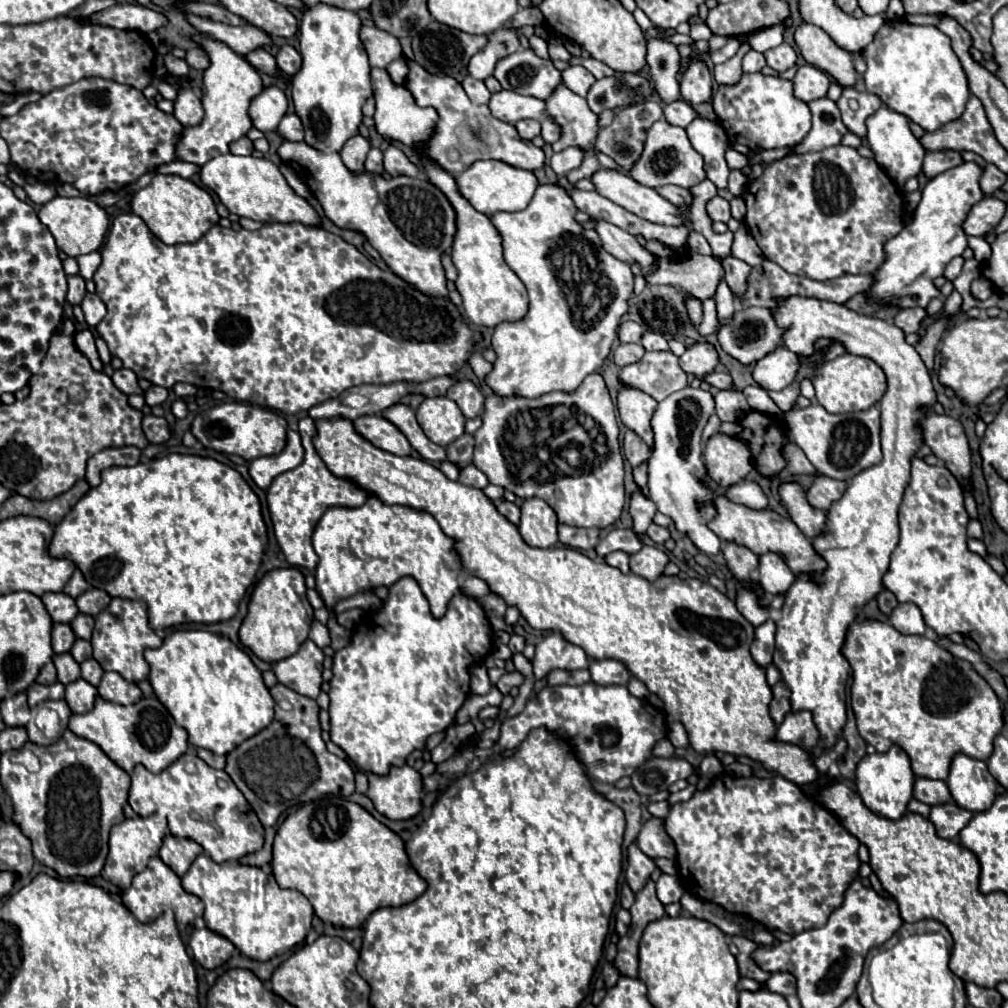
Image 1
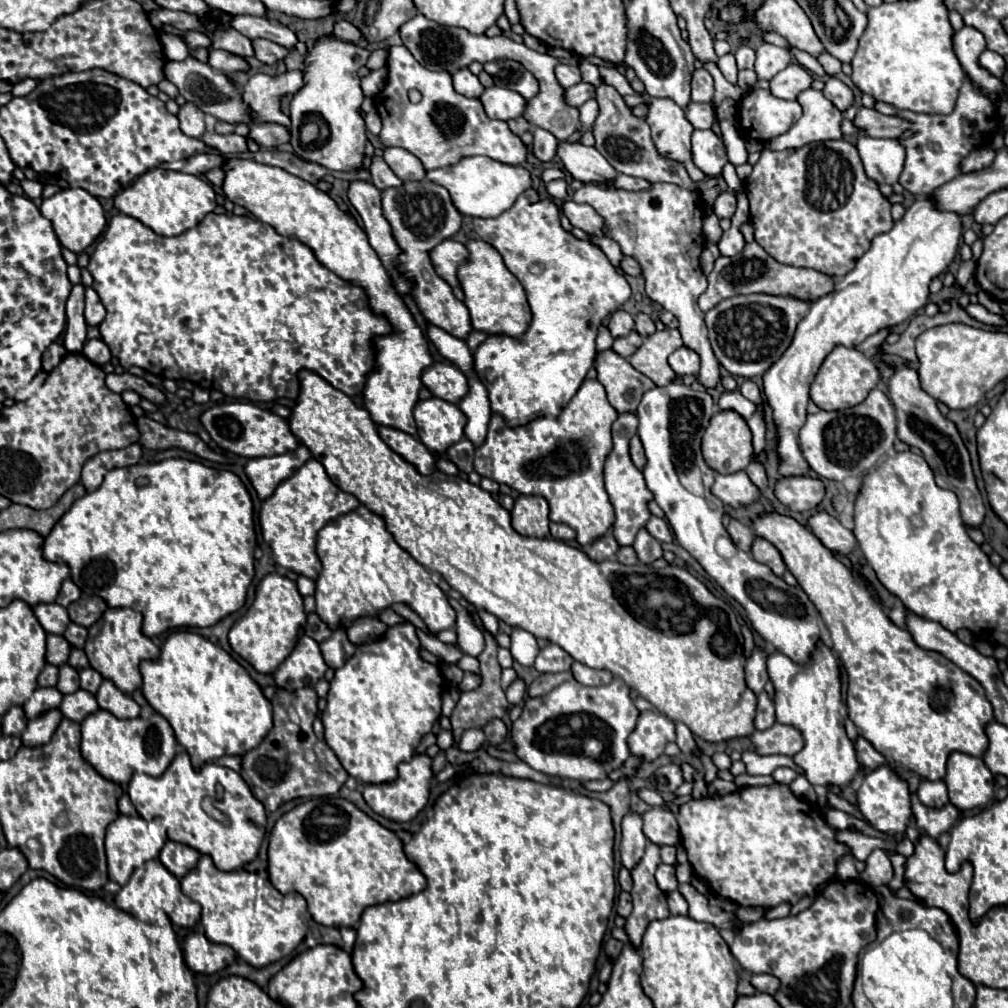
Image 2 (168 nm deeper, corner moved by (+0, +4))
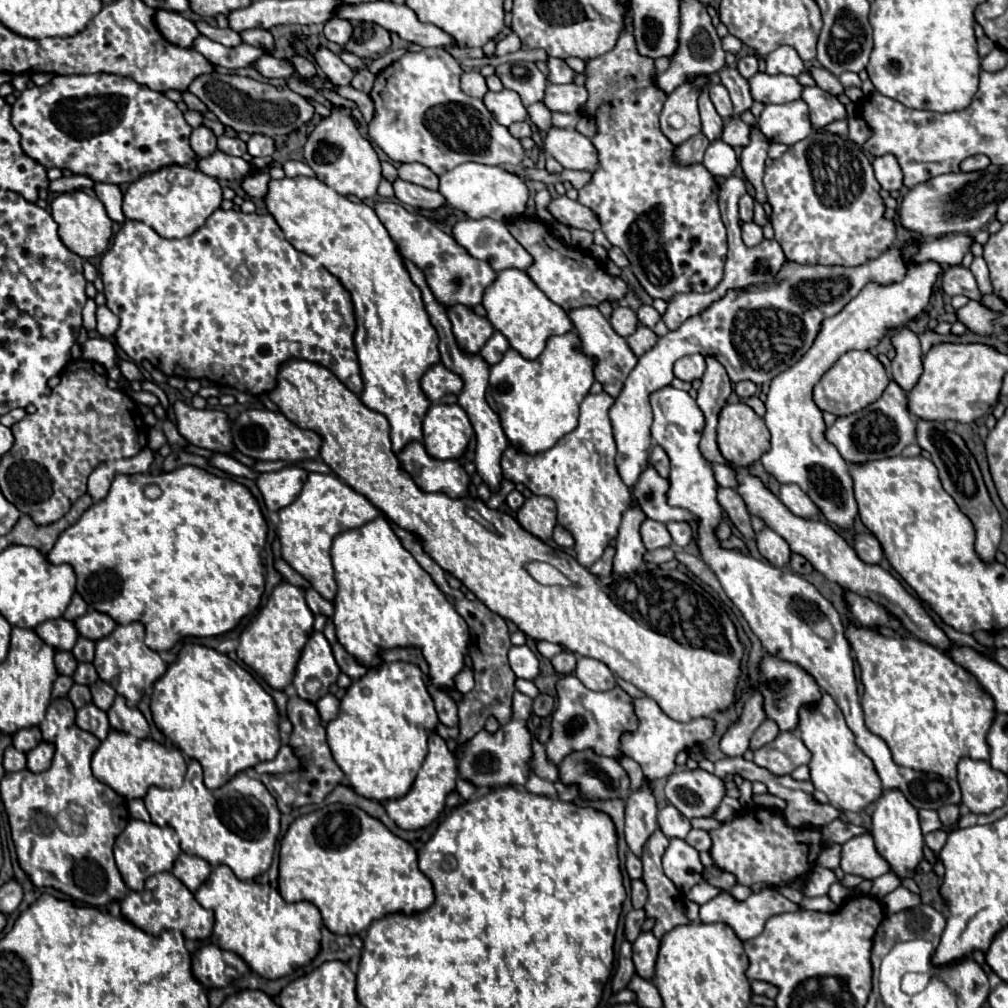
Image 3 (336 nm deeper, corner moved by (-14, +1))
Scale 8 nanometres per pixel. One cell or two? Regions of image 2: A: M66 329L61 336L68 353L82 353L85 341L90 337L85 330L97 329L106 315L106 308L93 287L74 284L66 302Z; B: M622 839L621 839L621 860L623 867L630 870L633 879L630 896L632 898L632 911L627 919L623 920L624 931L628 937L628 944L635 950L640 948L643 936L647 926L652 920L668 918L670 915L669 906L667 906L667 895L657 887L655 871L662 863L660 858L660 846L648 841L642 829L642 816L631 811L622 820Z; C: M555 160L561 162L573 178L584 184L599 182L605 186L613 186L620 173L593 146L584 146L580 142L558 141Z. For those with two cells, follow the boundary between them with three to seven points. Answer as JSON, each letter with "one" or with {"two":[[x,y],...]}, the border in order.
{"A":{"two":[[86,288],[83,294],[83,317],[84,322],[89,328]]},"B":{"two":[[648,841],[644,854],[630,871]]},"C":"one"}

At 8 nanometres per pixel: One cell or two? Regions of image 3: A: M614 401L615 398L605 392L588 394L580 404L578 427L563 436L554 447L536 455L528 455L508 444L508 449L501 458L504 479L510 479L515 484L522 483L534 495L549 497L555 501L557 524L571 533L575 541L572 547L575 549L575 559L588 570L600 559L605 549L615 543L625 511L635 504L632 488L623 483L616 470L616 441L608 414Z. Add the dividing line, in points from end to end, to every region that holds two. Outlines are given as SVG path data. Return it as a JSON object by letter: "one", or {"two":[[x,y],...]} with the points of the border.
{"A":"one"}

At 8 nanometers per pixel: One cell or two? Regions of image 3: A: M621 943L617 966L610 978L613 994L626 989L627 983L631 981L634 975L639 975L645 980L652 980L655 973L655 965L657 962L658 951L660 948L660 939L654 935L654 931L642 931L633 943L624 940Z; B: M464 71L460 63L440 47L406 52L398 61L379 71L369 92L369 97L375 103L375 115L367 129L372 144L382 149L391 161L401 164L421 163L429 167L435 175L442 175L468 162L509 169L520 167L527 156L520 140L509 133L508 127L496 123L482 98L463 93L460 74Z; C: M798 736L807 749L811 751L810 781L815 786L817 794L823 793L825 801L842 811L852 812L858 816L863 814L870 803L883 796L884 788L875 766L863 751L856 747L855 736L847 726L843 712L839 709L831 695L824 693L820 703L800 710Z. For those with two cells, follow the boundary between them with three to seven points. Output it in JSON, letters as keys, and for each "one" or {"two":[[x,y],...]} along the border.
{"A":{"two":[[632,943],[631,957],[636,973]]},"B":"one","C":"one"}

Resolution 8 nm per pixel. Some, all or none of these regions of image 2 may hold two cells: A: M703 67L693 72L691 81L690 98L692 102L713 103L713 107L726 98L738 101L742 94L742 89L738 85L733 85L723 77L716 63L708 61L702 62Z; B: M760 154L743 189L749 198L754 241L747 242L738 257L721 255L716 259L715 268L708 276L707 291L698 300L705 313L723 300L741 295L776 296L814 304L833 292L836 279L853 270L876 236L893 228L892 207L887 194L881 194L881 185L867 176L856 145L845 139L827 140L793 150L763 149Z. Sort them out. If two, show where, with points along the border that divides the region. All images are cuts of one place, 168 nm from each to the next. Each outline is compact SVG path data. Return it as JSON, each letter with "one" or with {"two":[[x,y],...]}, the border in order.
{"A":{"two":[[703,67],[712,77],[713,102]]},"B":{"two":[[753,241],[756,241],[781,263],[826,272],[836,278]]}}

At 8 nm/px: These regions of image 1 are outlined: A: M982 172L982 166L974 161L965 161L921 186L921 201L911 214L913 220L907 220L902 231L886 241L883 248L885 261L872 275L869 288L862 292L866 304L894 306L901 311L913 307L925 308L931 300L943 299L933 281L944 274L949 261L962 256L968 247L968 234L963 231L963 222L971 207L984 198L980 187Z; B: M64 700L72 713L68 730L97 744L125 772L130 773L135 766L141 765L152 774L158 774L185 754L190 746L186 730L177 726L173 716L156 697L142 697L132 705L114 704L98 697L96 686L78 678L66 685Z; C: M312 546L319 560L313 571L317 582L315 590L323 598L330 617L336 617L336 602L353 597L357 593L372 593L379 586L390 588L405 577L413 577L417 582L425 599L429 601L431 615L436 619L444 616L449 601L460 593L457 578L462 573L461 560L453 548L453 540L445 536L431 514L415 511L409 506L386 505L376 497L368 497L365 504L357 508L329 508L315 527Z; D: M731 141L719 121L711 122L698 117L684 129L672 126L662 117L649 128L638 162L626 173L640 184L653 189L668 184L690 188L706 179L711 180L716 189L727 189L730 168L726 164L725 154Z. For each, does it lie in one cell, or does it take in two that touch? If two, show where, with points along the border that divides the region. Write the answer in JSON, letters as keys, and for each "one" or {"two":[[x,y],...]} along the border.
{"A":"one","B":{"two":[[97,696],[94,699],[94,704],[87,711],[72,714]]},"C":"one","D":{"two":[[686,129],[685,133],[688,137],[688,142],[702,157],[706,178]]}}

